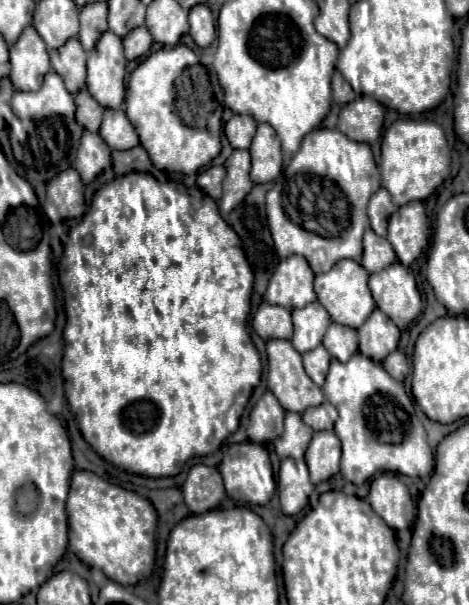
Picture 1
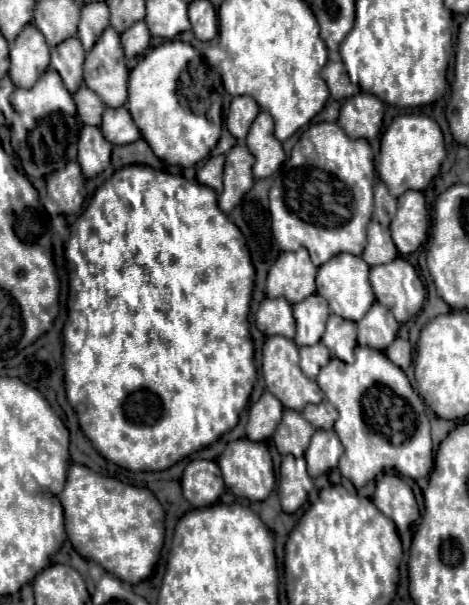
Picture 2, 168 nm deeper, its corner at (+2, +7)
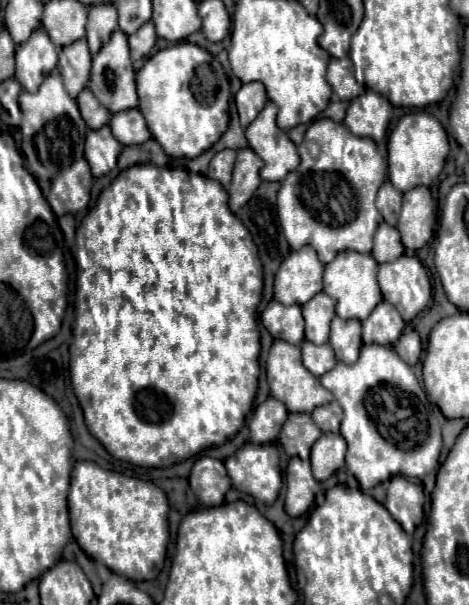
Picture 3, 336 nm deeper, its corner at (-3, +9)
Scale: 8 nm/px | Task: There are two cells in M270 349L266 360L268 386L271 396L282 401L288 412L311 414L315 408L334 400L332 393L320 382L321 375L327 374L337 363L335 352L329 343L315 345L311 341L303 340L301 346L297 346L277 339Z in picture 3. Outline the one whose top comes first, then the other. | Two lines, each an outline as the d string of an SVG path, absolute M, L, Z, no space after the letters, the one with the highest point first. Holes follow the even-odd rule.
M277 339L273 341L270 348L267 365L266 377L270 388L271 396L282 401L290 413L311 414L315 408L325 405L334 400L334 396L327 388L323 387L320 378L315 377L305 368L302 362L302 351L300 346Z
M303 340L300 348L303 365L317 378L327 374L327 371L337 363L335 352L332 351L329 343L315 345L311 341Z

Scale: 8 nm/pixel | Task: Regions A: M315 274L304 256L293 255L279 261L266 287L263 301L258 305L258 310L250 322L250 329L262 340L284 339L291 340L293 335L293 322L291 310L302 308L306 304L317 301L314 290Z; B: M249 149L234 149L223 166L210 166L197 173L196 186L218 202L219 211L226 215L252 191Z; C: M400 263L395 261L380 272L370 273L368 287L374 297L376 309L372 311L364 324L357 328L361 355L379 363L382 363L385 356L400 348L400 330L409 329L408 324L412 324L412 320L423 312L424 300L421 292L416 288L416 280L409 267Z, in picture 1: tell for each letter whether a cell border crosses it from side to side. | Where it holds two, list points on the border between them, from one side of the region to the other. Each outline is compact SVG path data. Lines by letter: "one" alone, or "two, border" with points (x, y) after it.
A: two, border (263, 301), (280, 305), (290, 311)
B: two, border (223, 166), (225, 173), (221, 184), (222, 193), (218, 202)
C: two, border (376, 307), (386, 314), (400, 329)

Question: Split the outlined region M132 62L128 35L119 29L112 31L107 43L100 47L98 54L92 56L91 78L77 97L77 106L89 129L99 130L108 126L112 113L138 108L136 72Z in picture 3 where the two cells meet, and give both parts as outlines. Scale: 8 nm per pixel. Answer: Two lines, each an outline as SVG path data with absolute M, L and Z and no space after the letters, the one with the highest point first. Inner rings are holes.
M116 29L112 31L107 43L100 47L98 54L92 56L92 67L88 88L110 113L138 108L138 95L136 92L136 72L133 69L128 35Z
M87 85L79 92L77 106L89 129L99 130L103 126L108 126L112 113L92 95Z

